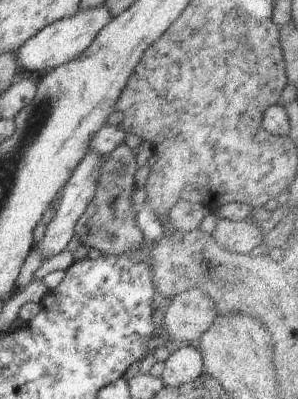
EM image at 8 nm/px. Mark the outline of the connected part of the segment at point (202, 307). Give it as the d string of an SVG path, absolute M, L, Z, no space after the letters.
M190 289L179 294L168 305L163 331L167 331L171 343L198 344L202 333L212 327L217 313L217 306L206 291Z

